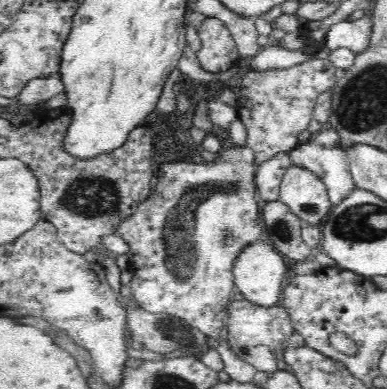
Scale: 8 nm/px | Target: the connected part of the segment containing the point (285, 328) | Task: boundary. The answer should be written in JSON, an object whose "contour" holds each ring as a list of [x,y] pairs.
{"contour":[[[232,299],[226,306],[226,341],[236,355],[252,364],[258,372],[274,373],[278,371],[276,357],[282,344],[288,343],[293,335],[289,315],[279,304],[261,306],[256,302]]]}

